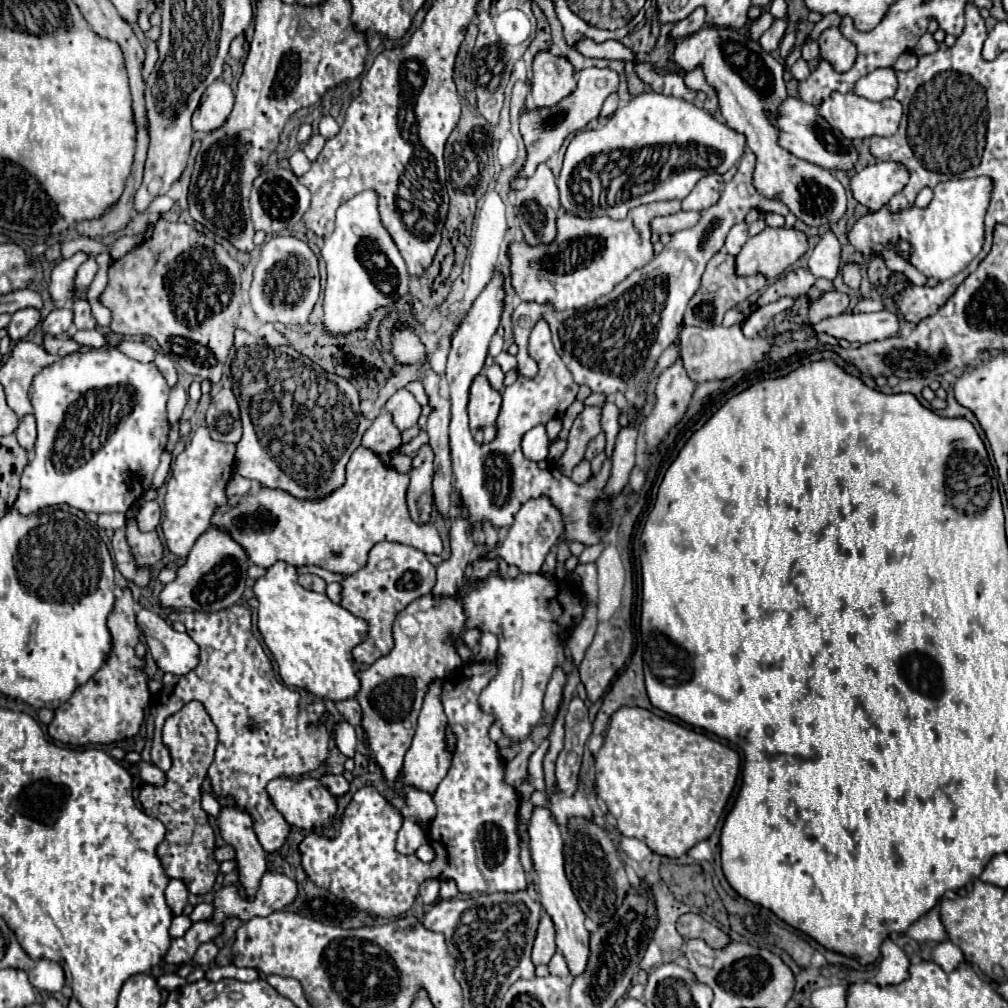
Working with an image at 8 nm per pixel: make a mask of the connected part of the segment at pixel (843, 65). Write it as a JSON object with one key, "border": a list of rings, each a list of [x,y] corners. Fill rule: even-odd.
{"border":[[[828,27],[822,31],[820,39],[820,57],[826,59],[836,71],[848,71],[856,61],[856,47],[842,37],[838,27]]]}

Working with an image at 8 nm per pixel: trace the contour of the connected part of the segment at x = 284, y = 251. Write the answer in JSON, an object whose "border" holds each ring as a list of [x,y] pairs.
{"border":[[[274,235],[264,241],[258,263],[254,267],[254,279],[248,289],[248,303],[262,323],[300,325],[306,323],[320,291],[318,259],[308,243],[296,237]]]}

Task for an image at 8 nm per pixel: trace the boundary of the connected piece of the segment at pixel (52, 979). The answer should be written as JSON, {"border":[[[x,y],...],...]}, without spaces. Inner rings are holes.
{"border":[[[40,959],[36,961],[36,967],[28,971],[30,983],[38,989],[38,991],[60,991],[64,987],[64,969],[48,959]]]}

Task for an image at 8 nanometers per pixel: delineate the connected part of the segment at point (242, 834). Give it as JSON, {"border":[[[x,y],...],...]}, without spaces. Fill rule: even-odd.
{"border":[[[234,805],[234,807],[222,807],[216,817],[216,823],[224,841],[236,849],[240,883],[246,895],[252,899],[266,871],[264,849],[254,833],[252,817]]]}

